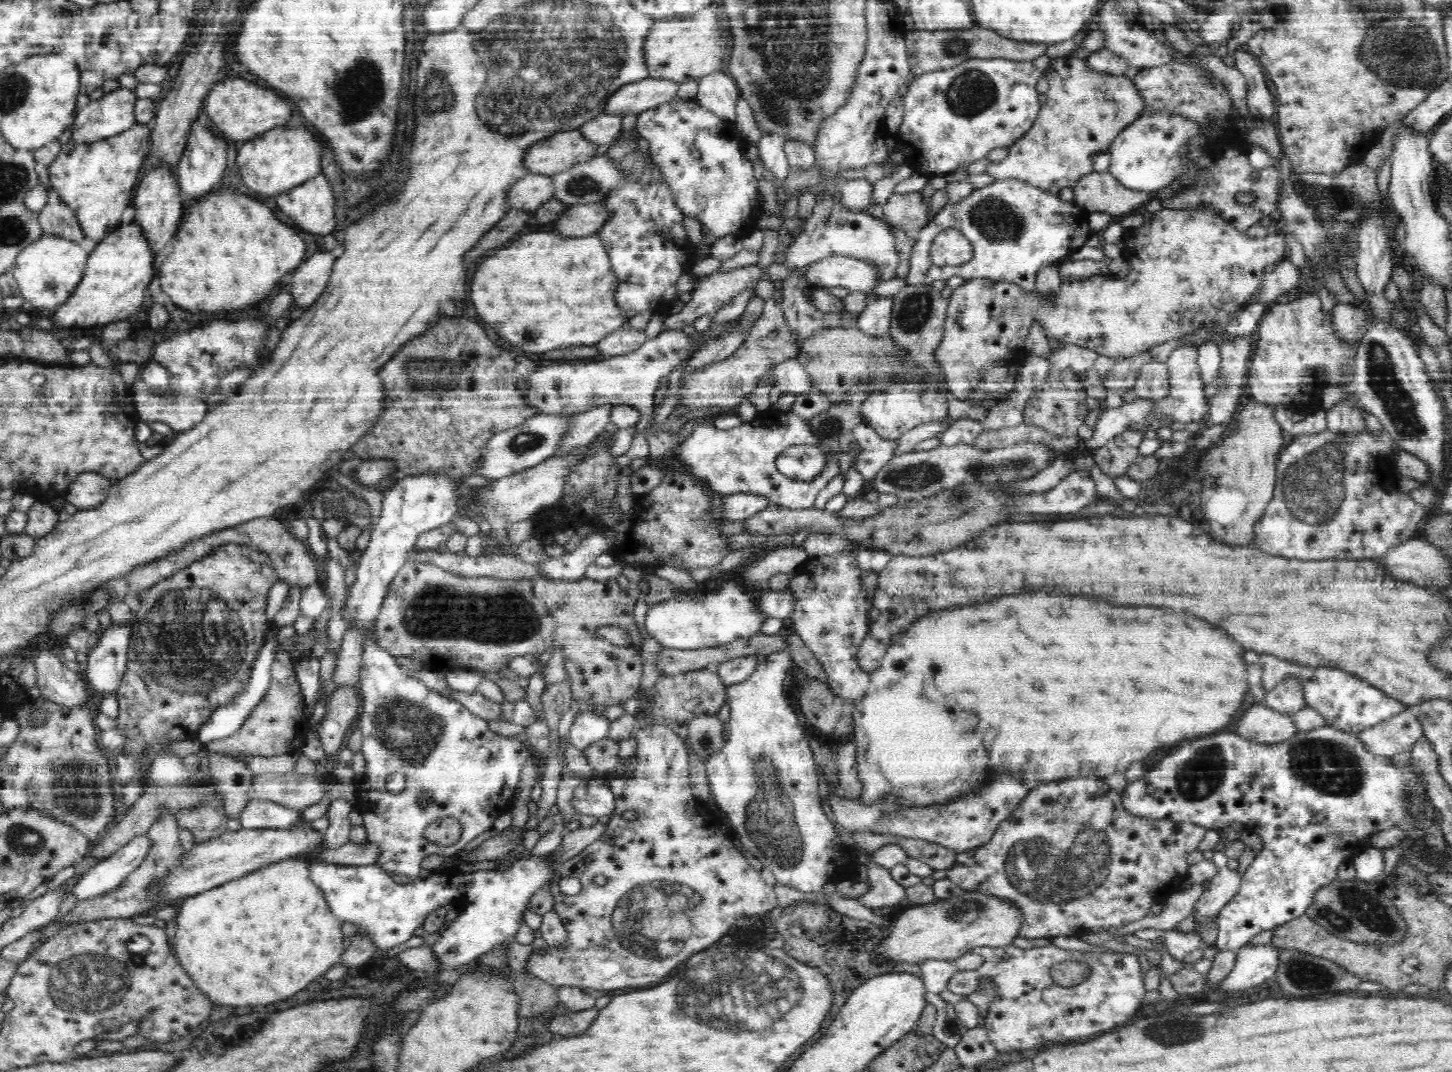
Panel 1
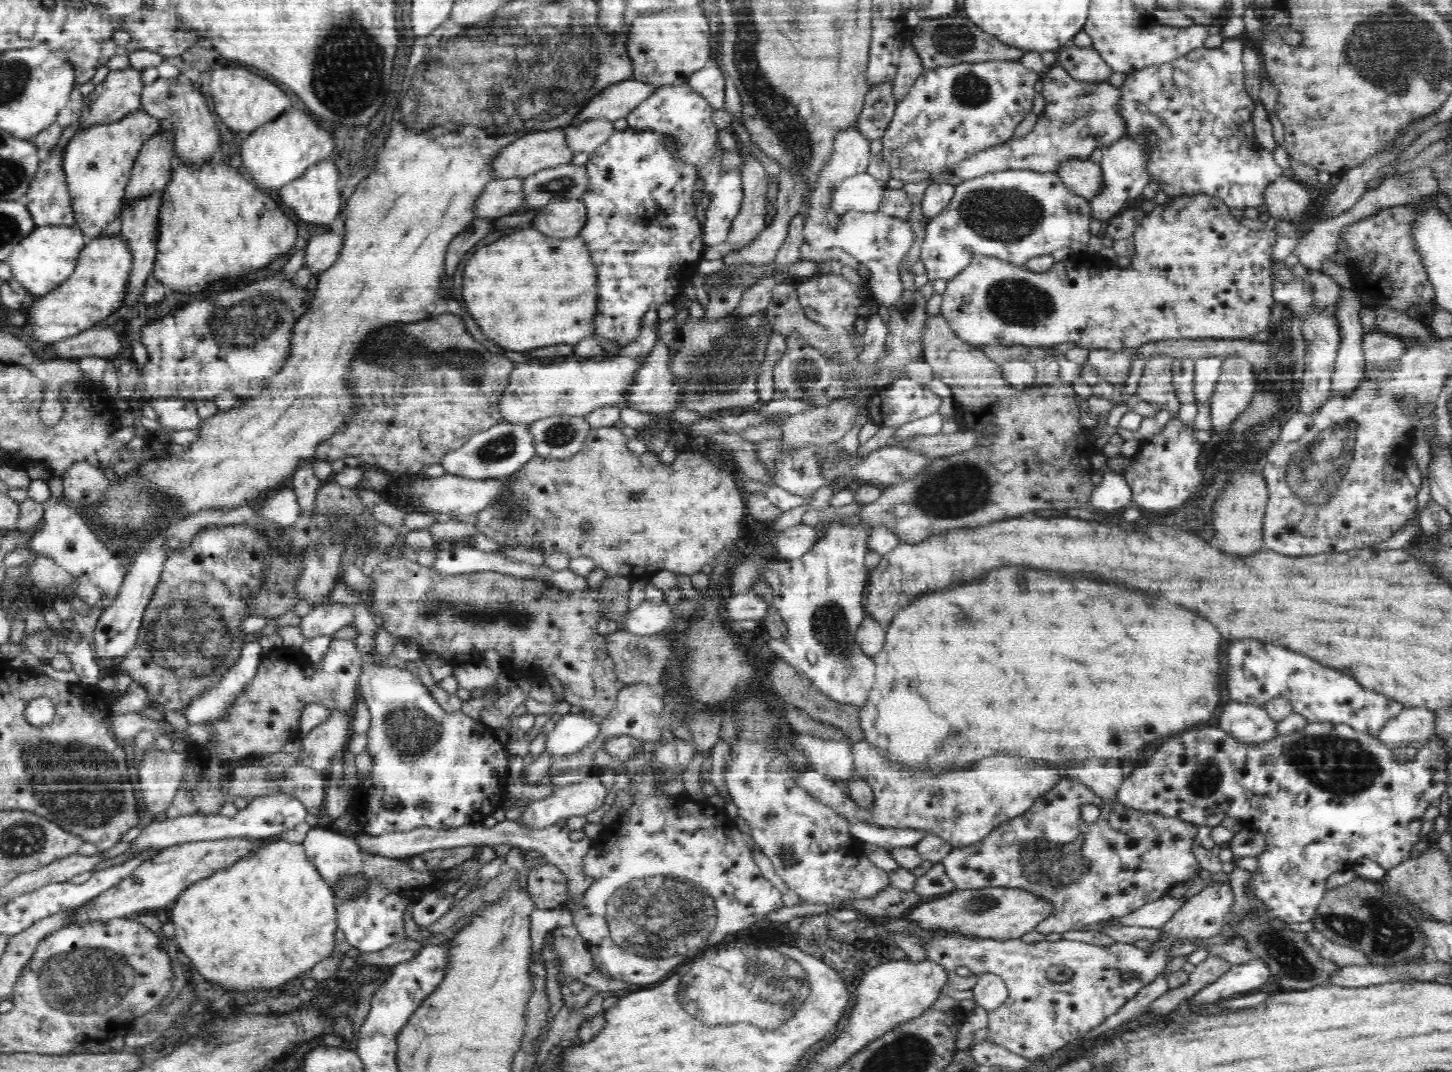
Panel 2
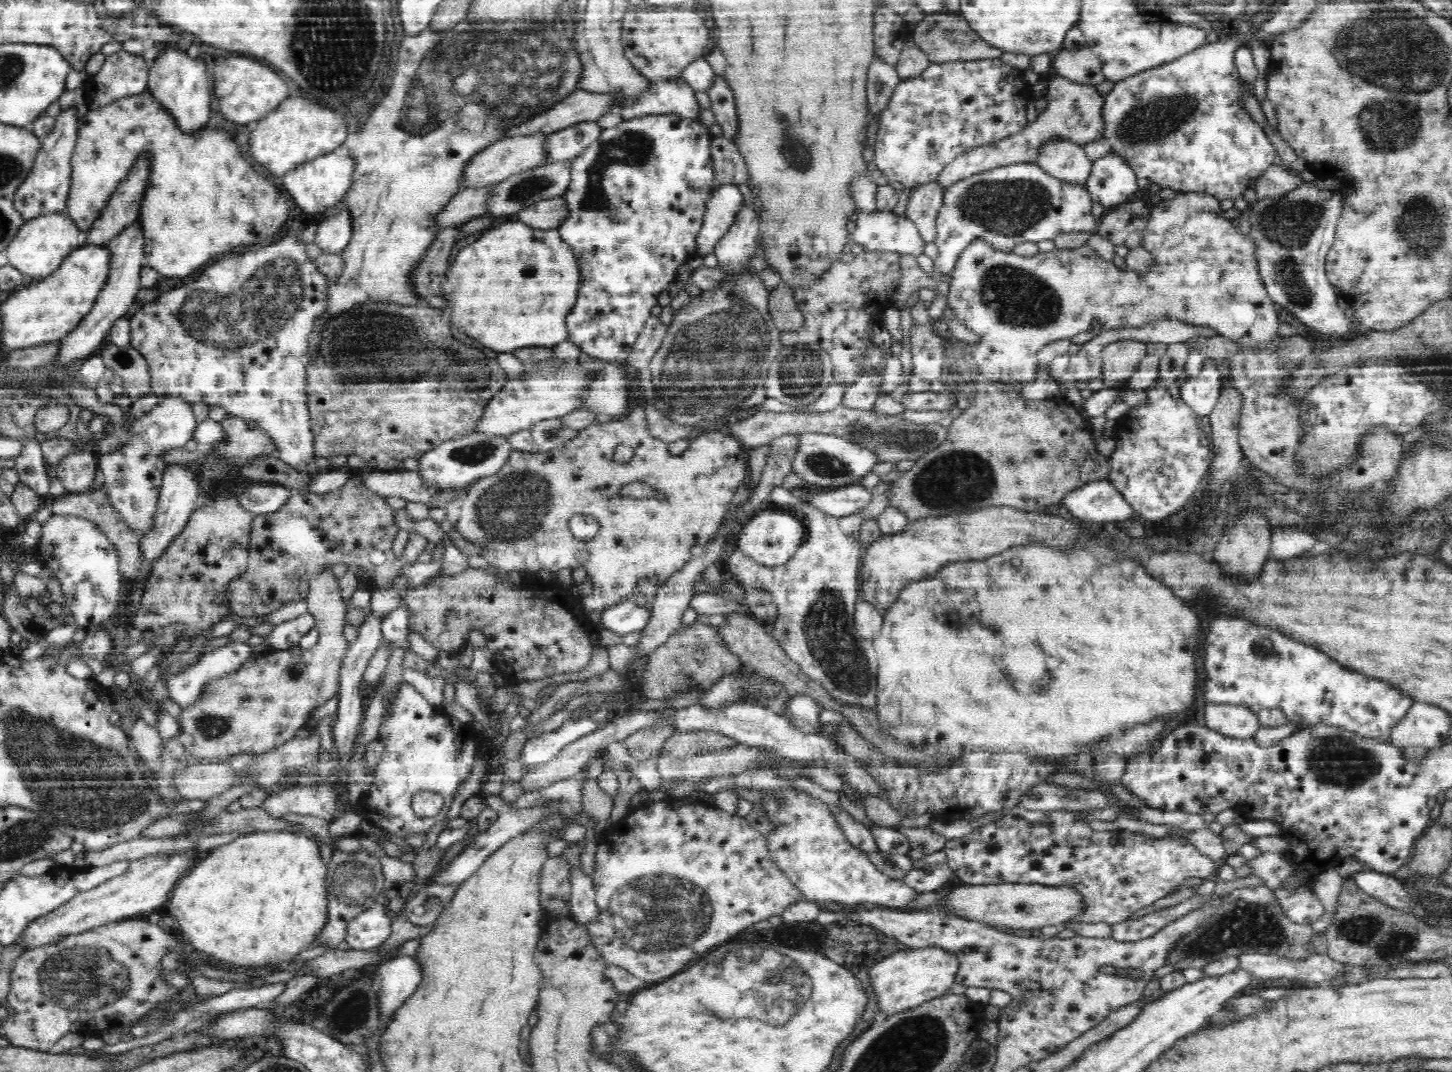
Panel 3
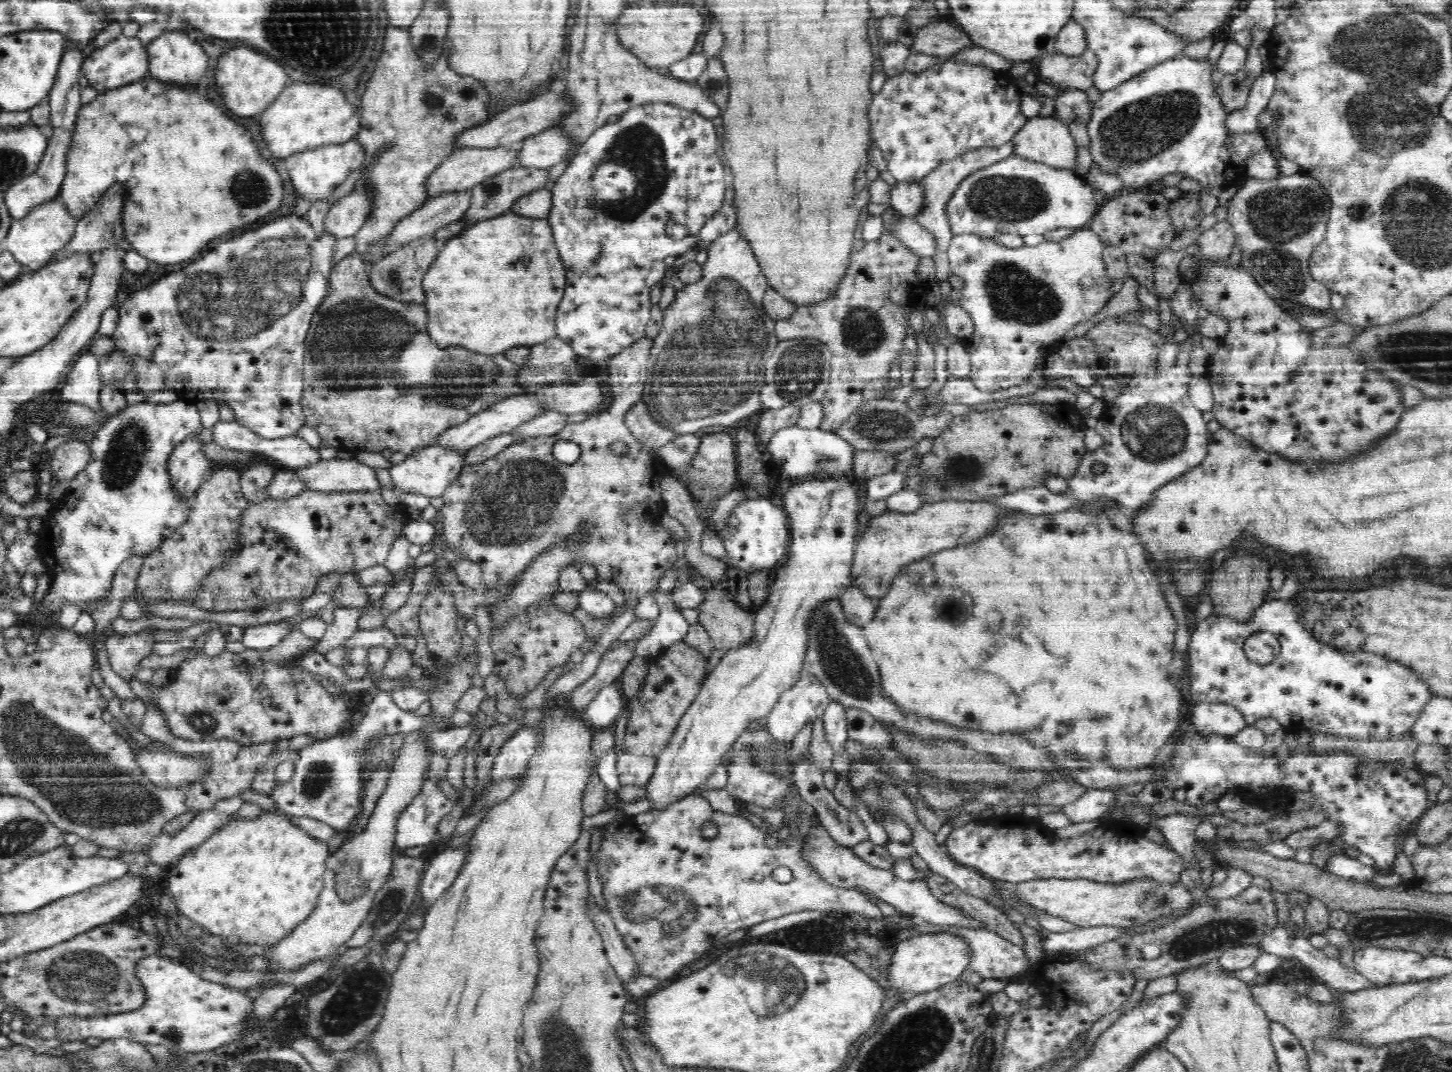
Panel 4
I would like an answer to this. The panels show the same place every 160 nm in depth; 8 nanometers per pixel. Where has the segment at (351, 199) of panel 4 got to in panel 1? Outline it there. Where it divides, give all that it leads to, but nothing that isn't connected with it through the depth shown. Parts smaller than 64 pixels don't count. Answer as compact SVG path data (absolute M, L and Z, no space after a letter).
M328 250L316 252L302 260L302 264L298 268L300 272L296 272L296 276L292 276L292 288L290 288L292 300L297 305L299 312L309 309L324 292L326 284L330 280L334 260L336 258Z

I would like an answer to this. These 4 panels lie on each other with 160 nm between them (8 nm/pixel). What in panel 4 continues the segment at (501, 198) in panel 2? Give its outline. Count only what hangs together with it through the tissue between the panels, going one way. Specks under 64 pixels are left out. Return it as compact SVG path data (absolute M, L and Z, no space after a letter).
M470 190L468 191L459 191L459 192L448 192L442 193L441 195L435 196L424 203L416 212L400 220L400 224L394 228L394 232L386 238L386 242L379 246L379 244L372 244L370 246L370 252L368 252L368 258L362 258L364 261L371 265L374 262L378 261L382 256L385 256L385 252L388 251L394 252L398 250L402 245L408 244L413 240L422 238L424 235L434 235L436 230L455 222L456 220L461 220L462 215L468 210L468 207L471 203L471 194Z

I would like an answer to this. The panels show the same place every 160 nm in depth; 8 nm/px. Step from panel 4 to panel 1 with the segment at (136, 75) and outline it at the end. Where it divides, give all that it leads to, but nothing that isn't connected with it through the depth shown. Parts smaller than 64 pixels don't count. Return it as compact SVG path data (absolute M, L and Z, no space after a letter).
M120 86L76 112L71 139L84 144L104 140L135 123L136 91Z

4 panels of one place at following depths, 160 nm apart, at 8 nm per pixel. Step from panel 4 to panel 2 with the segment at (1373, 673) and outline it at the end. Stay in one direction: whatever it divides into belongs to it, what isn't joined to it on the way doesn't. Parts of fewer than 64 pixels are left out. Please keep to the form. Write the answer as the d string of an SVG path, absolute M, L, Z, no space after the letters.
M1248 640L1248 644L1228 644L1227 654L1227 691L1230 701L1255 704L1263 707L1269 700L1286 697L1291 702L1293 712L1304 715L1309 722L1344 723L1358 732L1377 737L1382 726L1391 718L1398 716L1405 707L1403 704L1381 695L1379 692L1362 686L1354 677L1342 671L1326 667L1308 656L1288 652L1288 648L1272 648L1272 644L1256 644L1256 640Z

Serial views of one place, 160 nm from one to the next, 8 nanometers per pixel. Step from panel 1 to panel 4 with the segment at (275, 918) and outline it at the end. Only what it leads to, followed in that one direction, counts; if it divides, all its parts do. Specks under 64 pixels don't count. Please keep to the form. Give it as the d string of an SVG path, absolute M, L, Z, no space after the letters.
M264 811L264 814L260 818L254 818L254 820L237 820L237 818L232 818L232 820L226 821L221 826L221 829L212 833L197 847L189 848L176 863L172 864L166 871L165 879L168 890L172 893L172 899L174 899L174 903L178 906L180 913L192 919L192 921L198 922L198 925L204 927L210 933L222 936L238 934L238 936L244 936L246 938L246 940L242 940L244 944L254 944L258 938L268 938L268 940L274 940L270 944L276 946L278 941L284 940L286 936L290 936L296 926L304 922L308 916L311 916L315 908L318 907L319 894L323 891L323 876L326 870L326 860L328 860L330 854L331 852L328 849L328 843L326 841L318 840L304 833L302 829L298 828L298 825L290 823L289 816L285 813L281 813L280 811Z

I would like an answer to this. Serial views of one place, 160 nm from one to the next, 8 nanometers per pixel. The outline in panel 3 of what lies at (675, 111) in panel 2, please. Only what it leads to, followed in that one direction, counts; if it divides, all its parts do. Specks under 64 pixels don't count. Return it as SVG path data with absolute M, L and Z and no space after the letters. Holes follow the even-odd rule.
M684 79L650 83L650 88L636 103L622 107L622 118L666 113L699 120L700 104L696 92ZM725 184L716 190L716 195L707 204L704 222L697 236L698 256L713 253L714 247L740 212L745 195L745 189L734 184Z

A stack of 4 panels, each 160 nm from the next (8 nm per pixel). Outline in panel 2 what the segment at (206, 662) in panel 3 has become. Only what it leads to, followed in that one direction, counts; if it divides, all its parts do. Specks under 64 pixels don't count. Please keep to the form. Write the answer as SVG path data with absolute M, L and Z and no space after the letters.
M247 642L244 646L244 660L236 664L236 672L228 672L228 680L216 688L216 692L203 692L192 697L185 706L186 724L212 724L225 715L232 701L251 682L260 668L263 657L262 647L257 642Z

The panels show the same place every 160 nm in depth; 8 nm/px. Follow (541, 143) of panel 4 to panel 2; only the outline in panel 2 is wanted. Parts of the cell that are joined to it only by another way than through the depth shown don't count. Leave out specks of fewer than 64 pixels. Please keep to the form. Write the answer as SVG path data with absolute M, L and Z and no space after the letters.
M606 119L582 120L563 128L567 144L575 152L593 153L615 131L612 121Z

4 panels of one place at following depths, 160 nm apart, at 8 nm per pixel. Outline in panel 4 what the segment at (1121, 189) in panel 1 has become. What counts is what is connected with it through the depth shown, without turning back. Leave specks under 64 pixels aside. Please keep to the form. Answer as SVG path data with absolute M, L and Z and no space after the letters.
M1030 117L1022 130L1018 131L1011 140L1016 144L1016 154L1028 160L1046 164L1050 168L1060 168L1061 171L1079 172L1078 148L1070 135L1068 127L1058 117Z

